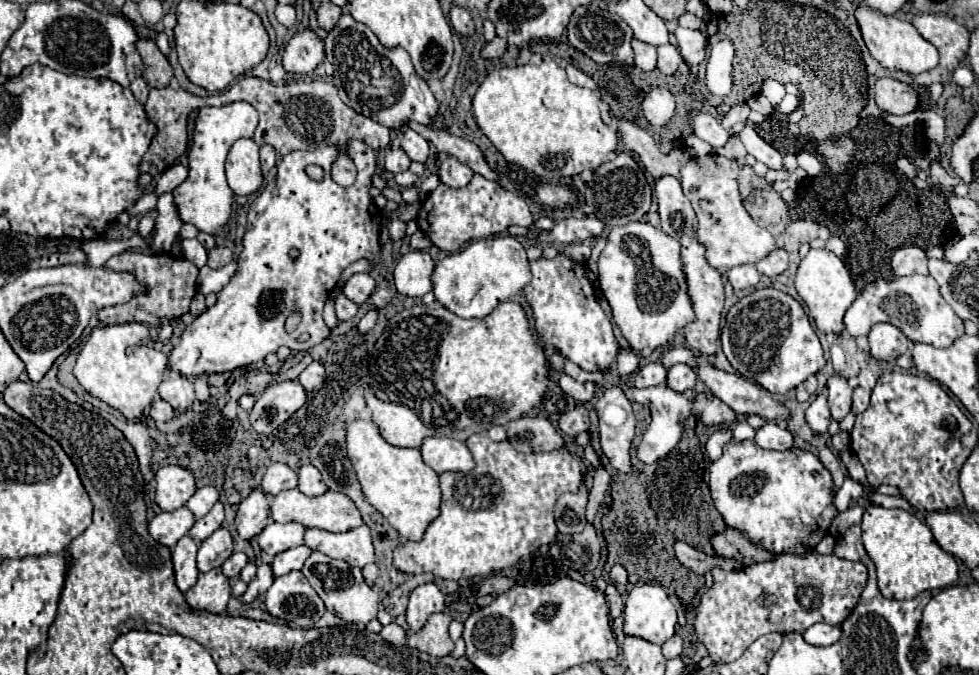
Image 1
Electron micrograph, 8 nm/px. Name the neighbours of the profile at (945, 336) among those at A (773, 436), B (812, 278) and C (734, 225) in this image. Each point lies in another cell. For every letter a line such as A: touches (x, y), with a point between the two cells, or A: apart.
A: apart
B: touches (846, 311)
C: apart

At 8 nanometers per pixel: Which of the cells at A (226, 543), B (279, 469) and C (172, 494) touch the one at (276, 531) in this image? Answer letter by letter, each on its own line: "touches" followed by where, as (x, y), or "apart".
A: apart
B: apart
C: apart

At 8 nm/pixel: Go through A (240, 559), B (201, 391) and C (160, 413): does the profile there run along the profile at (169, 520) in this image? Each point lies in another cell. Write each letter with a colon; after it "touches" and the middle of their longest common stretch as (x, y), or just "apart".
A: apart
B: apart
C: apart

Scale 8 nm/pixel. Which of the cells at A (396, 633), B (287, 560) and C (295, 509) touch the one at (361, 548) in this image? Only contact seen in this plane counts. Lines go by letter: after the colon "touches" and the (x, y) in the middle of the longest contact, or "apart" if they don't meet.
A: apart
B: touches (307, 546)
C: touches (334, 532)

